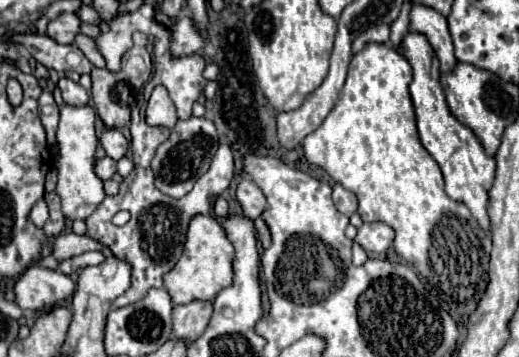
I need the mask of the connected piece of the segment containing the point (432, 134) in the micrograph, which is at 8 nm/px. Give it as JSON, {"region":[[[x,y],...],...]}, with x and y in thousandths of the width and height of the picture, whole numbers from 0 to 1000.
{"region":[[[784,87],[784,98],[773,115],[773,137],[796,188],[796,227],[788,238],[788,261],[792,261],[792,283],[800,300],[803,367],[807,367],[815,412],[830,429],[830,440],[846,457],[854,479],[857,541],[873,552],[877,563],[896,569],[904,591],[911,597],[911,608],[923,619],[923,630],[934,647],[942,647],[942,608],[938,608],[934,580],[938,580],[938,541],[954,496],[954,445],[938,440],[934,423],[927,417],[923,389],[911,378],[911,367],[888,350],[869,322],[861,283],[857,283],[857,261],[846,232],[846,171],[823,104],[803,87]]]}

